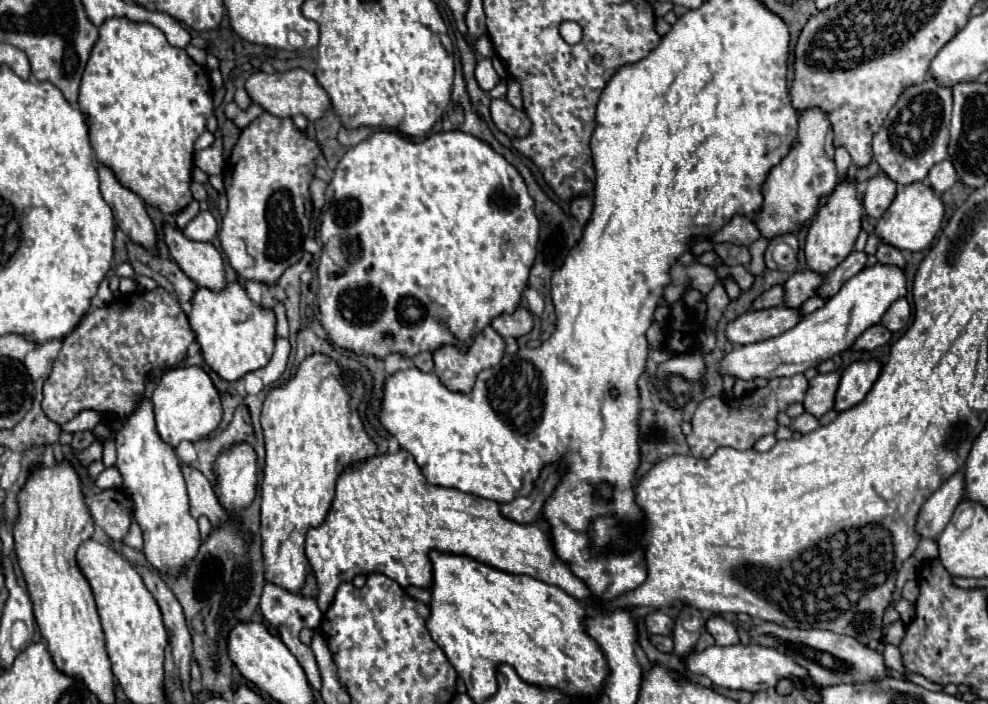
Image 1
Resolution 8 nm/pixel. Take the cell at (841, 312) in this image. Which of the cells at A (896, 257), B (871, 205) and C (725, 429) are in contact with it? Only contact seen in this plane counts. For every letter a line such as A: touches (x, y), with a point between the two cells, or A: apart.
A: touches (891, 264)
B: apart
C: touches (787, 376)

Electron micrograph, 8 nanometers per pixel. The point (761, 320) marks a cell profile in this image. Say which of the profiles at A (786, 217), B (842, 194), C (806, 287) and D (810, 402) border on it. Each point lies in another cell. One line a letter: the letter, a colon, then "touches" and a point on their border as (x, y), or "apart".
A: apart
B: apart
C: touches (790, 308)
D: apart

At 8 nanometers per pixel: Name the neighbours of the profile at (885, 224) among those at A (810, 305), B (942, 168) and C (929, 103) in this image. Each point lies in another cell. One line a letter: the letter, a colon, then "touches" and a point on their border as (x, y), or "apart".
A: apart
B: touches (932, 189)
C: touches (912, 182)

